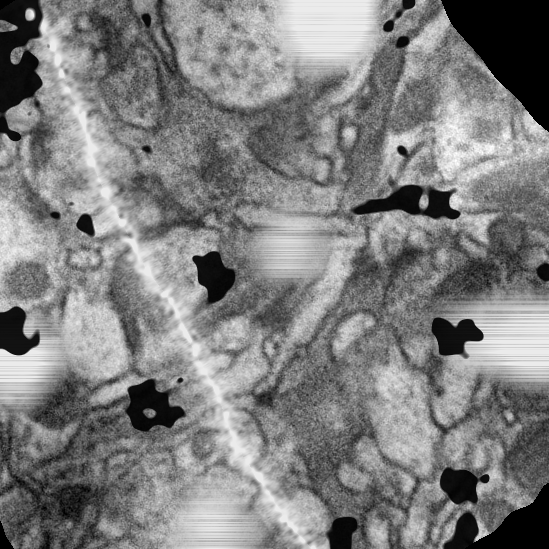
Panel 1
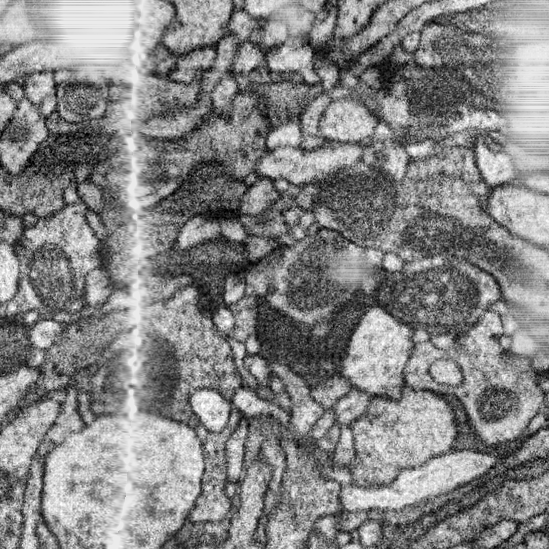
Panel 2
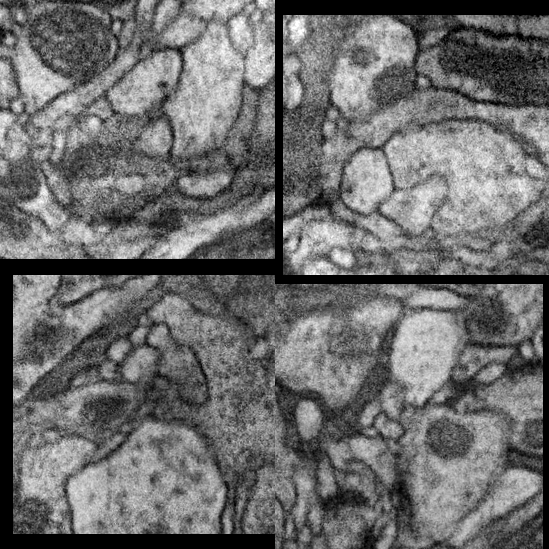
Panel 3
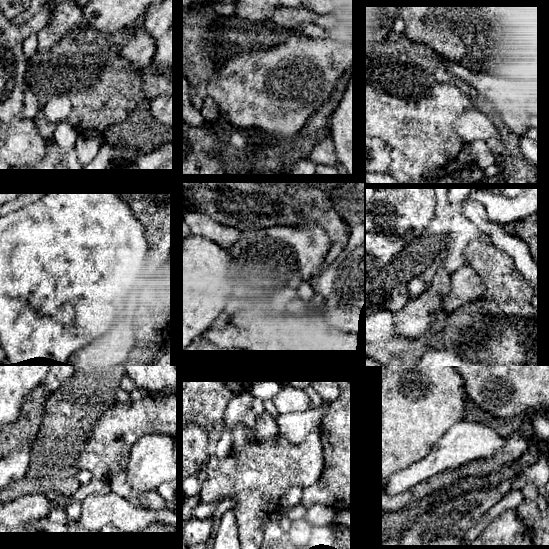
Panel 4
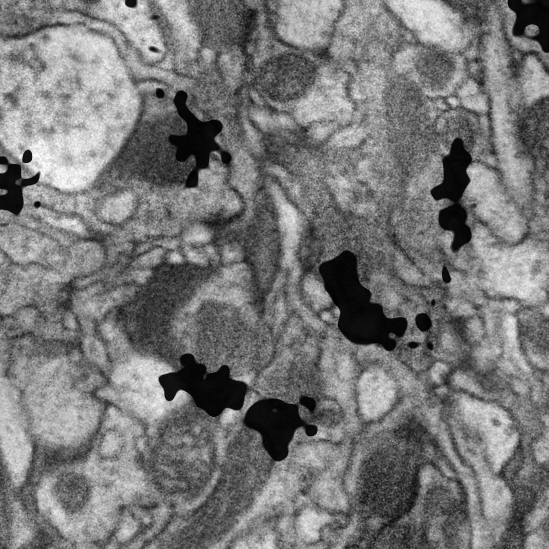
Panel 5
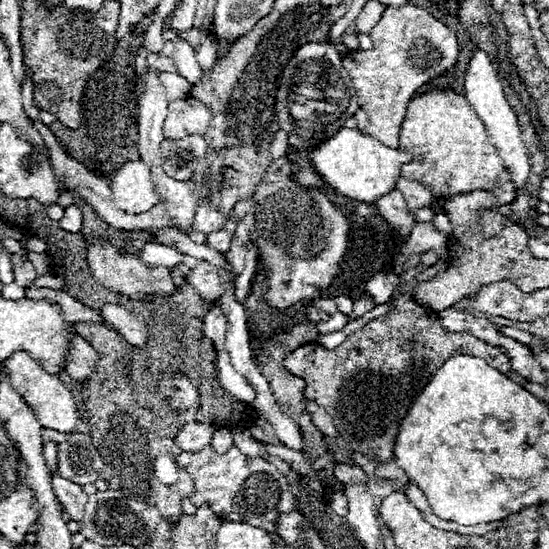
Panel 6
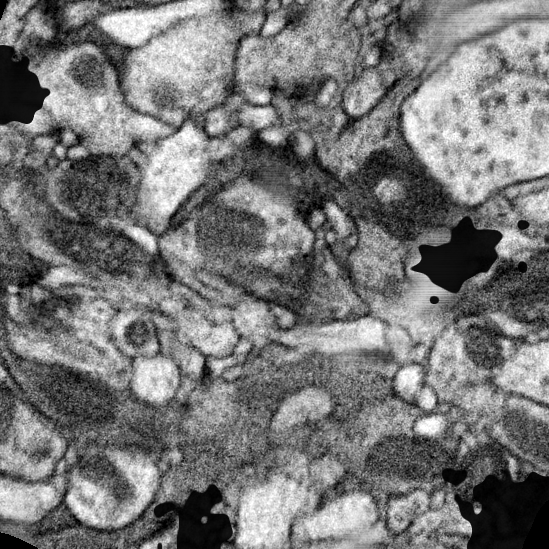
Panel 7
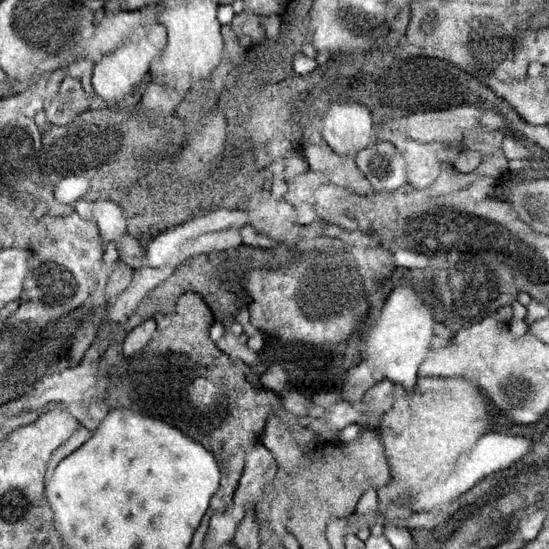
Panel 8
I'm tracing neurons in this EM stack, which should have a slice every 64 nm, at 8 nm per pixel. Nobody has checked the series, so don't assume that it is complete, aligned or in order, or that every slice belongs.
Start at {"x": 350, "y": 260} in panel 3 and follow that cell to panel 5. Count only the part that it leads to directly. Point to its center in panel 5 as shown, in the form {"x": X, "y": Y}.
{"x": 293, "y": 325}

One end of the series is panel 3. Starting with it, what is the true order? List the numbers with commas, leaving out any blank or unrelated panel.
3, 1, 4, 7, 8, 6, 5, 2

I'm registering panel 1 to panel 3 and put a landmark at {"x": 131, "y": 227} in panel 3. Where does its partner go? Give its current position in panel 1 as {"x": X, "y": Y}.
{"x": 391, "y": 254}

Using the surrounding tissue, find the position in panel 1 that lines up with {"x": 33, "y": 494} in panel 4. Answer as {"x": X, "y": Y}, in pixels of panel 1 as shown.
{"x": 311, "y": 339}

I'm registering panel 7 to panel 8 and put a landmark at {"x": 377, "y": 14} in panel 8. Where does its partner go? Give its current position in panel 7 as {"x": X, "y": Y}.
{"x": 85, "y": 478}

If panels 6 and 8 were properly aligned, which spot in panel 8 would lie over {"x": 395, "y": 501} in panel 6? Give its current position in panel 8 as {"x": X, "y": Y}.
{"x": 66, "y": 421}

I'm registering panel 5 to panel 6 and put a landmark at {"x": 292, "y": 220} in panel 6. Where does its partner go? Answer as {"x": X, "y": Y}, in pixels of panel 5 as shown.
{"x": 220, "y": 346}

